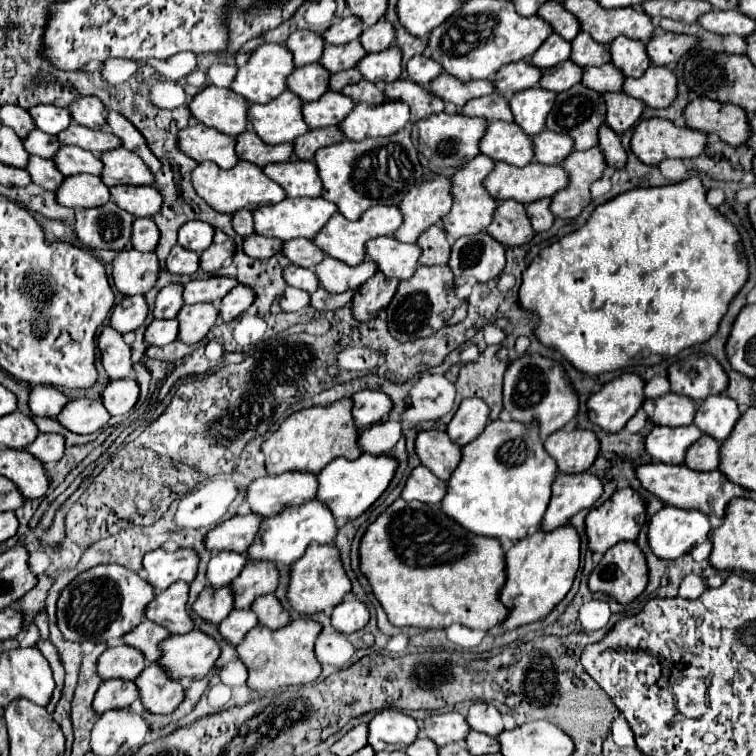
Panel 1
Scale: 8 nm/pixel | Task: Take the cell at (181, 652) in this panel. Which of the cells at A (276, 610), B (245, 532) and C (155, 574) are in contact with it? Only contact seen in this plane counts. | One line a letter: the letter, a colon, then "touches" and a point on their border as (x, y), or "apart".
A: apart
B: apart
C: apart

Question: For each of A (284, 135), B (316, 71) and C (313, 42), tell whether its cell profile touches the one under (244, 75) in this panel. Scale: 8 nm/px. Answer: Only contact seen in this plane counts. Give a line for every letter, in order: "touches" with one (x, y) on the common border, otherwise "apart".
A: touches (271, 100)
B: touches (290, 76)
C: touches (292, 54)

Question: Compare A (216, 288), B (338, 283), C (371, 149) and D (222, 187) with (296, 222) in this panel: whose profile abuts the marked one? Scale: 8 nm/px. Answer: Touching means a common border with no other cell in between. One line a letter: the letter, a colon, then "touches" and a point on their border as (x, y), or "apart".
A: apart
B: apart
C: touches (331, 201)
D: touches (269, 204)

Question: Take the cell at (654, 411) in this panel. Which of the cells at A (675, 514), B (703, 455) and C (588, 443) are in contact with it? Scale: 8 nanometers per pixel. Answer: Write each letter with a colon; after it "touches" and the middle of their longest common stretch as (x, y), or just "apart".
A: apart
B: apart
C: apart

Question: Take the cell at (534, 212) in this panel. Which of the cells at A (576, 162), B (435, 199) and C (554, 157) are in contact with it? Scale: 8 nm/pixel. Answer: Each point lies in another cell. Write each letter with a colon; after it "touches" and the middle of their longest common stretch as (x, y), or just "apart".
A: touches (549, 207)
B: apart
C: apart

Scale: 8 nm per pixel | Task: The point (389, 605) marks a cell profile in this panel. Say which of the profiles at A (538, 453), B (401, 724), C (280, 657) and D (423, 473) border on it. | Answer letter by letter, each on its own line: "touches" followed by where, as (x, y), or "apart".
A: touches (466, 529)
B: apart
C: apart
D: touches (419, 501)

